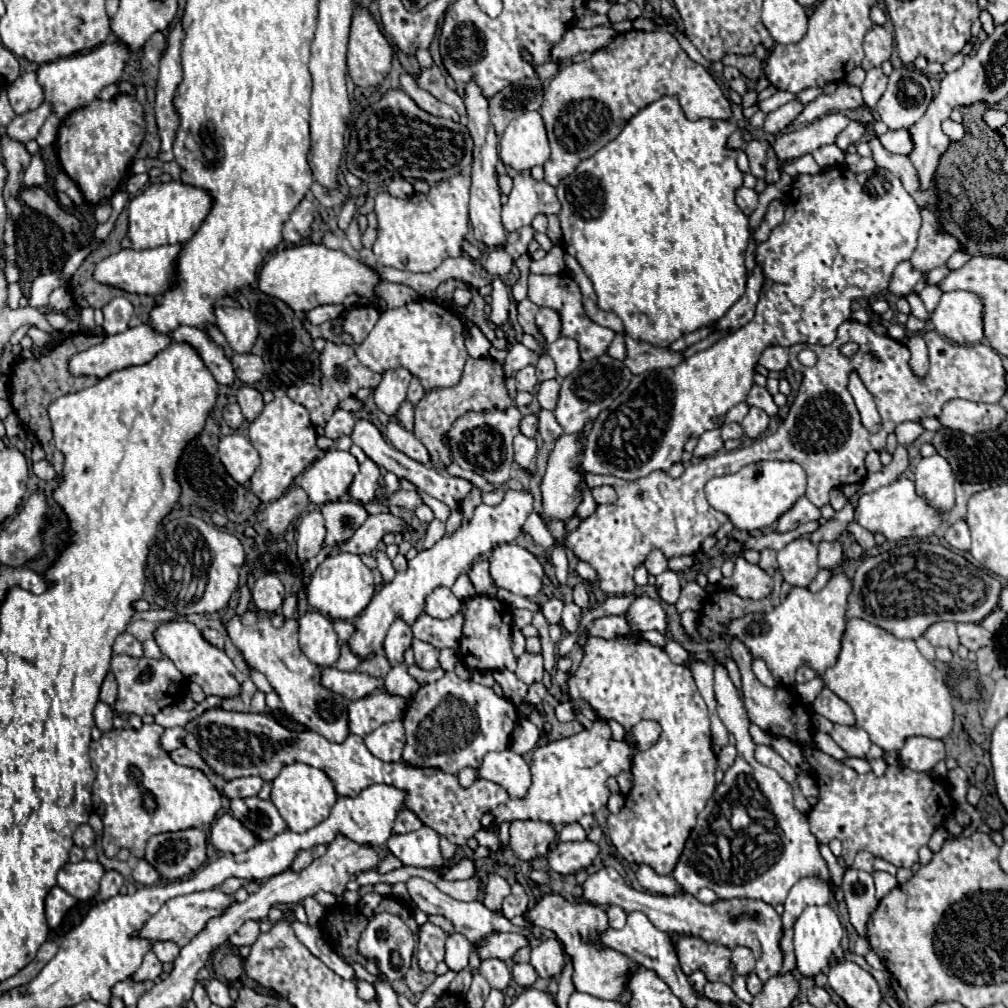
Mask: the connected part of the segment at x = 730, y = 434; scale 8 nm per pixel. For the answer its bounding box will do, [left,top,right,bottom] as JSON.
[720,423,742,441]

